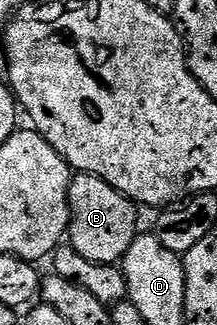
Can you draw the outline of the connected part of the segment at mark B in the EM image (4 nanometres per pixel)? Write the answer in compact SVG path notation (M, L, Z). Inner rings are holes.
M88 172L73 175L68 191L71 248L95 264L119 265L138 234L136 212L137 205L102 178Z

